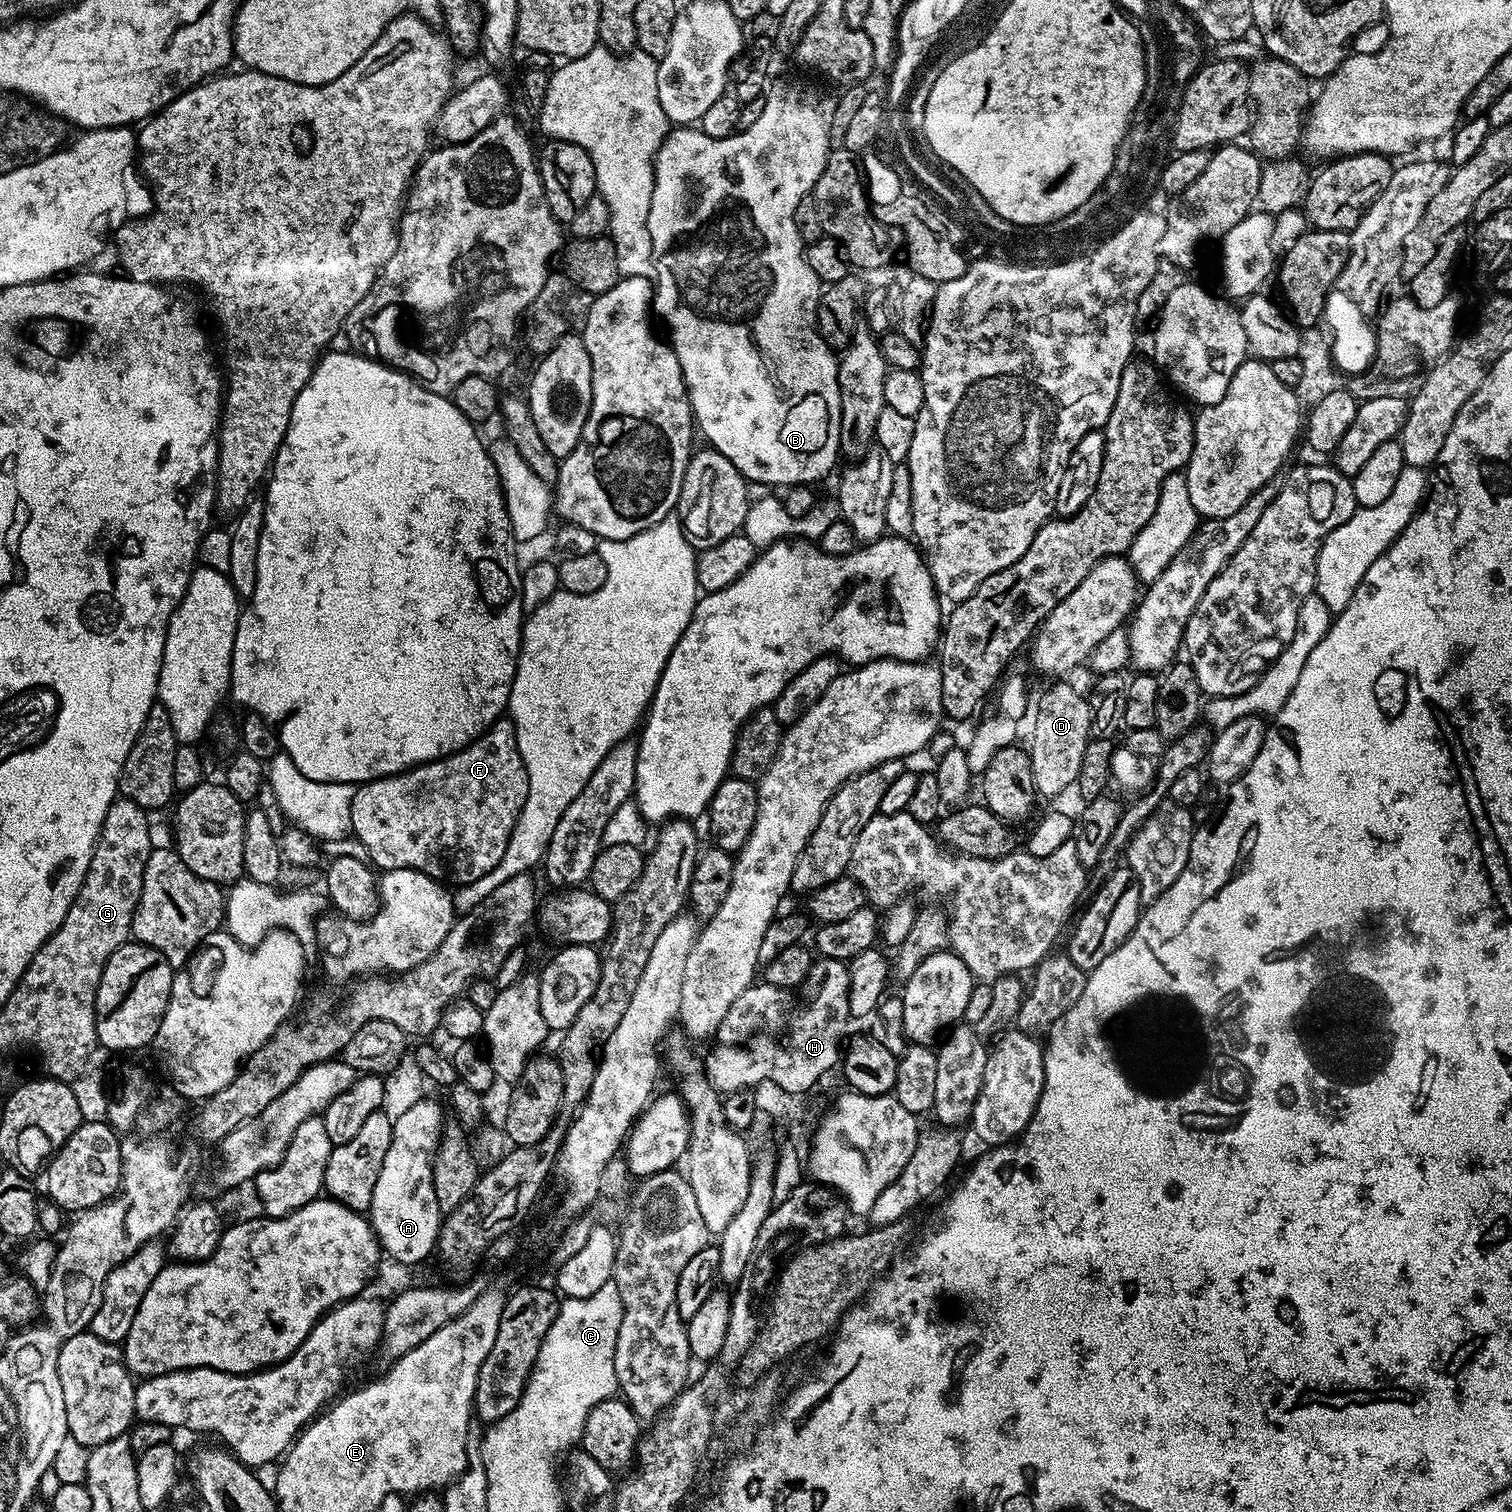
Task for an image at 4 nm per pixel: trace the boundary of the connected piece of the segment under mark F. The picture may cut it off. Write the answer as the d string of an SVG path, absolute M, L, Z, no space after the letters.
M501 718L473 744L468 744L463 750L454 753L452 756L443 756L440 760L432 760L428 764L418 764L416 767L408 769L407 772L400 773L398 776L383 776L380 780L370 780L367 784L359 785L352 799L352 832L354 836L360 839L361 846L368 851L369 857L367 856L367 859L377 869L379 869L378 867L380 867L380 870L409 868L415 872L432 876L435 880L441 882L453 880L453 885L463 886L474 882L478 878L482 878L482 874L494 870L494 866L498 866L498 862L502 862L502 854L506 854L506 846L510 842L510 834L518 822L518 814L526 802L527 793L528 775L518 750L516 728L512 725L511 719Z

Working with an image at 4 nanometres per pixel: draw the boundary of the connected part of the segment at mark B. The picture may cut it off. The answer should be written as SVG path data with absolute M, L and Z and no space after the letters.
M784 80L781 84L773 83L767 89L764 96L764 109L762 115L759 116L758 122L754 122L754 126L737 130L731 136L724 138L712 138L702 132L696 126L676 126L669 131L668 137L660 143L660 148L656 151L656 173L654 174L654 198L650 198L650 218L648 225L650 226L650 247L652 247L652 256L656 259L656 276L654 275L654 312L664 319L664 324L668 327L666 333L667 339L672 345L674 354L678 358L678 366L682 366L682 374L684 375L684 384L688 388L688 401L692 403L692 415L694 417L695 427L705 436L707 443L713 448L717 448L722 454L726 454L726 458L730 458L730 462L734 462L734 466L744 479L756 484L784 484L783 486L812 486L815 480L820 480L827 474L828 468L832 468L838 461L838 437L840 434L840 387L838 386L838 356L826 341L820 336L820 330L816 327L816 309L820 306L820 298L822 295L822 281L816 277L814 270L810 270L810 262L806 255L806 245L803 238L798 234L798 226L796 225L796 211L798 210L798 202L802 202L802 198L806 198L813 191L815 184L819 180L819 176L823 172L823 168L827 164L830 149L830 126L834 118L834 110L836 109L837 97L831 96L828 92L823 92L820 88L811 88L808 84L791 84L790 81Z

